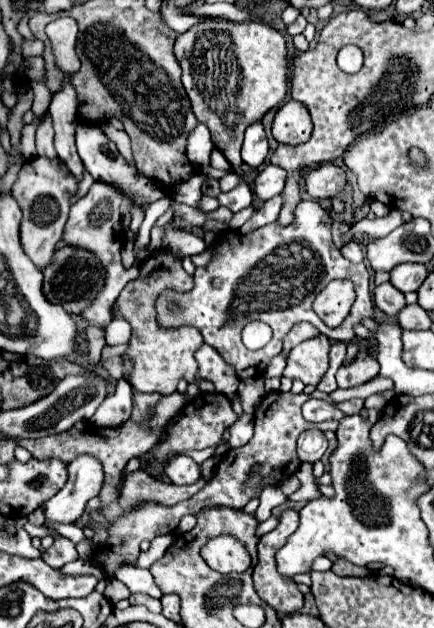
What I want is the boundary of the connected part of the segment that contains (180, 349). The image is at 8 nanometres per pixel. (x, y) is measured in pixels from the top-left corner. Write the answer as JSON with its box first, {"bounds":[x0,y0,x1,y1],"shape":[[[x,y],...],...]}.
{"bounds":[113,250,215,394],"shape":[[[157,250],[155,256],[151,254],[141,266],[139,278],[131,280],[127,288],[123,288],[119,300],[113,304],[113,316],[125,318],[131,328],[133,336],[129,340],[129,346],[121,358],[127,358],[131,362],[131,372],[125,374],[129,378],[131,386],[139,392],[159,392],[159,394],[173,394],[177,390],[179,380],[195,382],[201,392],[215,392],[215,386],[209,380],[199,380],[197,370],[199,364],[195,360],[197,348],[203,344],[203,336],[197,328],[181,326],[177,330],[165,330],[159,328],[155,322],[155,298],[163,290],[163,286],[185,286],[185,290],[193,288],[193,276],[189,276],[179,256],[171,256],[171,252]]]}

